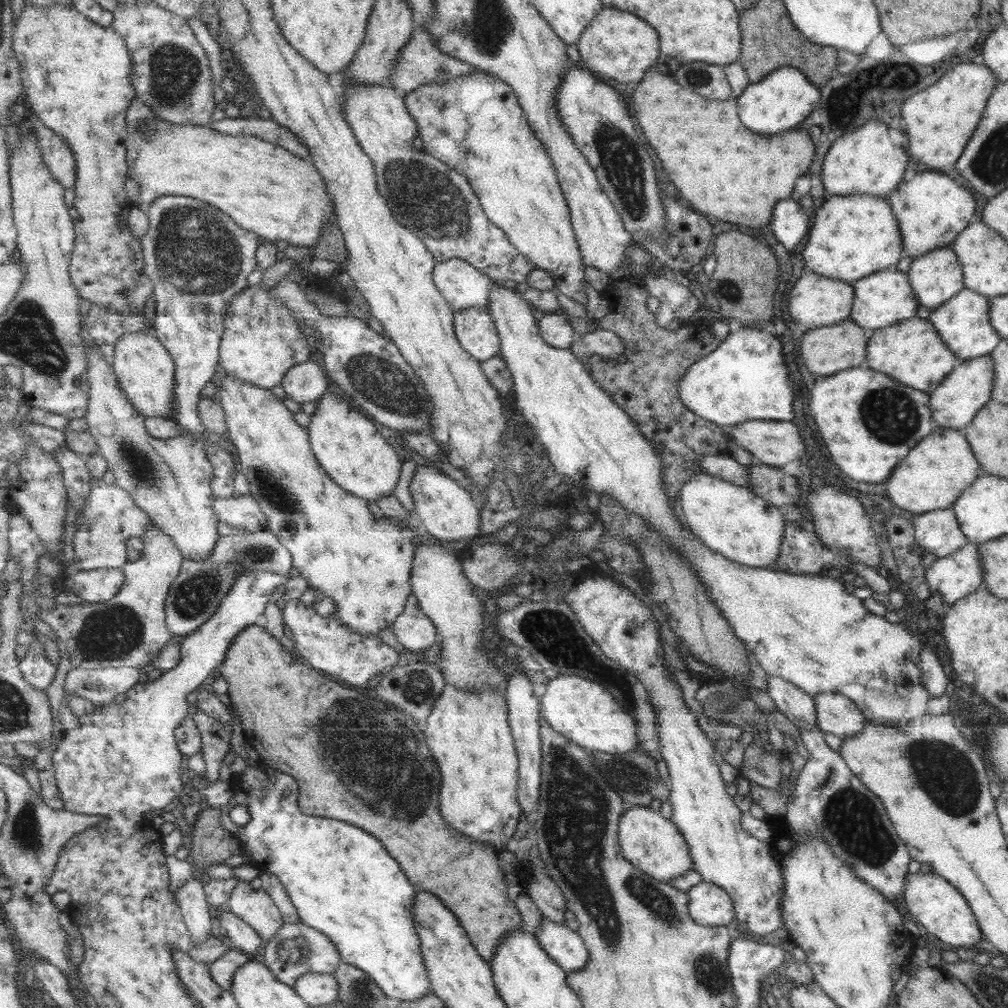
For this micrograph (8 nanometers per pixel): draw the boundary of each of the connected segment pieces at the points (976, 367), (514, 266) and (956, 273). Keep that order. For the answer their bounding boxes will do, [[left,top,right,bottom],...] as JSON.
[[927,354,994,431],[343,85,538,282],[907,246,965,311]]

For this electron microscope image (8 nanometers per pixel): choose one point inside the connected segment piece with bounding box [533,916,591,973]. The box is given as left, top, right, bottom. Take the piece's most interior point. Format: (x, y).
(564, 943)

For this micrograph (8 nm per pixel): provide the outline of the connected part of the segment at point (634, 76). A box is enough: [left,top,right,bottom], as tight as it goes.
[578,7,662,84]

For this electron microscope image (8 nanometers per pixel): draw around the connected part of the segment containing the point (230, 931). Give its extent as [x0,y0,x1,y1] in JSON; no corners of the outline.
[216,908,264,958]

